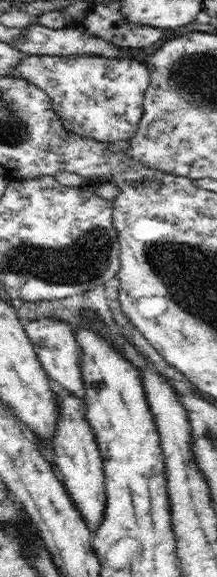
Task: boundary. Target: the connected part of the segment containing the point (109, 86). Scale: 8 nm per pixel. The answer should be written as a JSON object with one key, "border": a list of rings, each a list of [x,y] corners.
{"border":[[[25,55],[18,63],[18,72],[27,81],[47,92],[51,108],[63,120],[63,125],[75,134],[92,137],[110,144],[130,140],[137,131],[143,115],[143,98],[149,92],[149,68],[135,58],[107,58],[94,55]]]}

